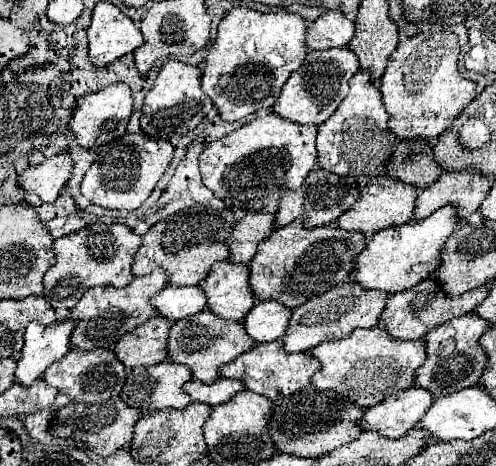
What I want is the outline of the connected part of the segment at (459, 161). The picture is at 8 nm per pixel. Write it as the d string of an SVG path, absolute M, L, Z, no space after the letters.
M456 125L446 129L438 137L438 143L434 145L434 159L446 171L460 171L460 169L472 167L472 153L476 153L476 149L462 147Z

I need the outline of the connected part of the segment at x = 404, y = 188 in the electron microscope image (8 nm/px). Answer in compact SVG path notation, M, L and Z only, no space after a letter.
M390 175L370 177L368 183L362 187L362 197L358 199L358 203L354 203L354 207L348 209L338 219L338 227L346 229L346 231L362 231L366 235L374 235L386 227L410 221L414 217L416 199L418 199L418 189L414 185L392 179Z

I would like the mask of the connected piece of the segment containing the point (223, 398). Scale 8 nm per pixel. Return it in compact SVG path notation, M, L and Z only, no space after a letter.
M218 379L214 383L200 383L200 381L186 383L186 393L190 393L194 401L208 403L212 407L230 401L240 391L244 391L244 385L242 381L234 381L234 379Z

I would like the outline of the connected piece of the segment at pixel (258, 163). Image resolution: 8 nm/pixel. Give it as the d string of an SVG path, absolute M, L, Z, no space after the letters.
M268 113L246 123L242 129L212 141L200 155L200 171L204 185L224 199L226 207L248 207L250 211L260 211L280 201L282 191L302 187L306 175L318 163L314 125L296 125Z

